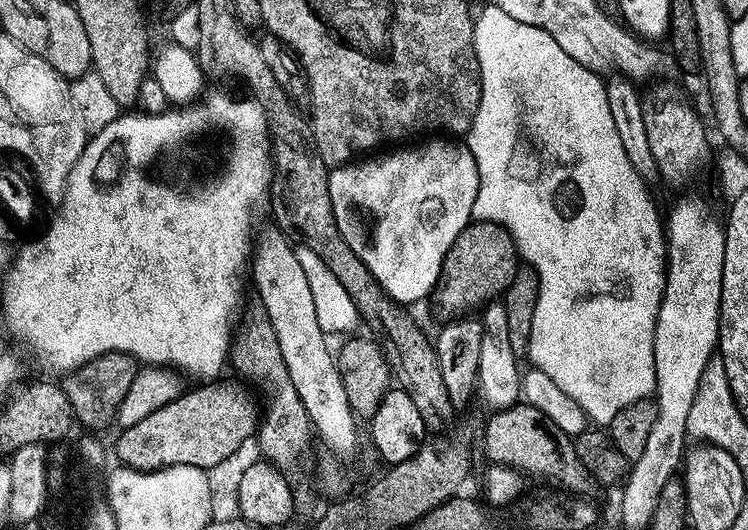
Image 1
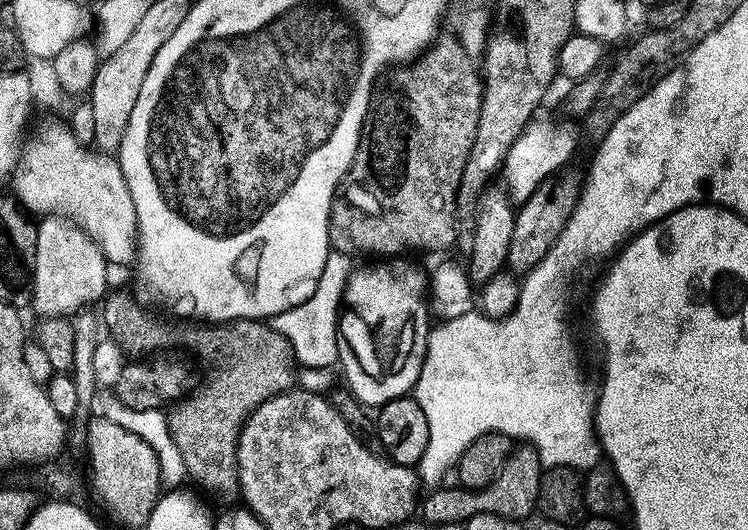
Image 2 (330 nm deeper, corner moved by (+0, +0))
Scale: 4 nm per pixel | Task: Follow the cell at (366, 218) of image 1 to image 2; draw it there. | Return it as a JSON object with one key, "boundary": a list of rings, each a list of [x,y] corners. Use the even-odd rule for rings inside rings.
{"boundary":[[[392,258],[387,262],[368,262],[365,268],[357,267],[352,275],[348,277],[348,284],[344,288],[344,299],[342,301],[343,311],[340,314],[340,322],[338,325],[338,339],[340,342],[340,355],[338,357],[339,367],[344,367],[344,376],[348,379],[348,384],[352,387],[352,392],[364,404],[373,404],[379,406],[390,402],[399,396],[409,395],[415,389],[418,382],[418,374],[422,370],[422,362],[424,355],[428,349],[428,334],[430,331],[430,305],[426,297],[429,295],[429,277],[424,274],[420,268],[415,268],[408,258]]]}

